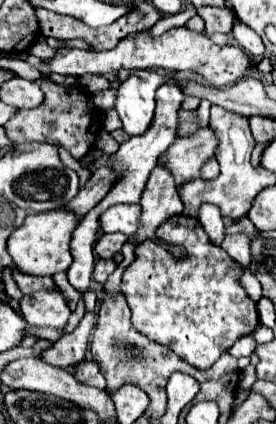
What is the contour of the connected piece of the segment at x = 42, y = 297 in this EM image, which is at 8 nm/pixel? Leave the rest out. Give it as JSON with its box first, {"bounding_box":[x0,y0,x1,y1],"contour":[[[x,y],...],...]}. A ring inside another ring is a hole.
{"bounding_box":[21,290,71,328],"contour":[[[43,290],[31,296],[23,296],[21,314],[31,326],[63,328],[71,316],[71,310],[59,292]]]}

